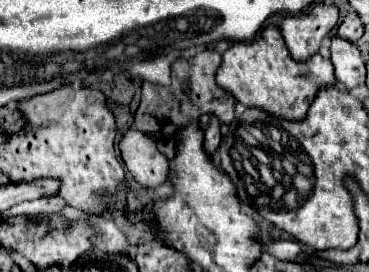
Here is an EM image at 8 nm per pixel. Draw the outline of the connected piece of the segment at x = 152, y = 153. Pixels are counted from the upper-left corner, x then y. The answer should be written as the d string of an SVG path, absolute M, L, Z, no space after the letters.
M127 129L119 149L127 171L141 187L155 189L169 179L169 159L157 149L149 135Z

